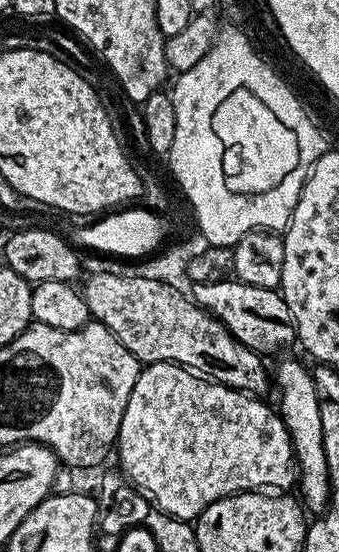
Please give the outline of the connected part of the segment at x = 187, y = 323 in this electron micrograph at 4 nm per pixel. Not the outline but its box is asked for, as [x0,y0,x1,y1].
[83,272,271,397]

